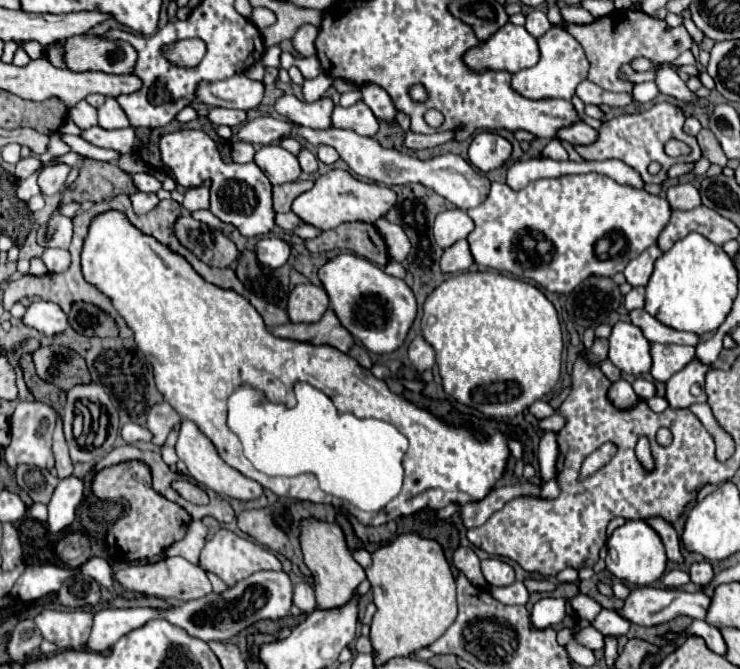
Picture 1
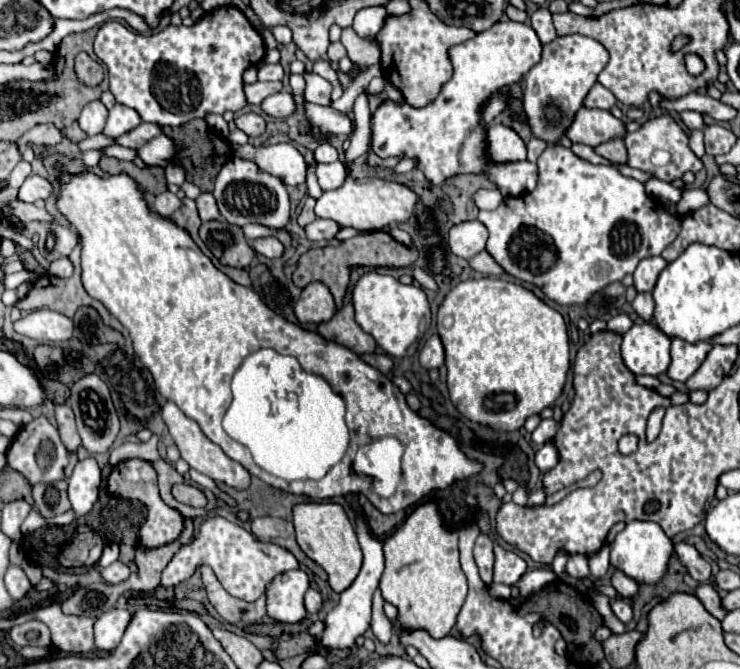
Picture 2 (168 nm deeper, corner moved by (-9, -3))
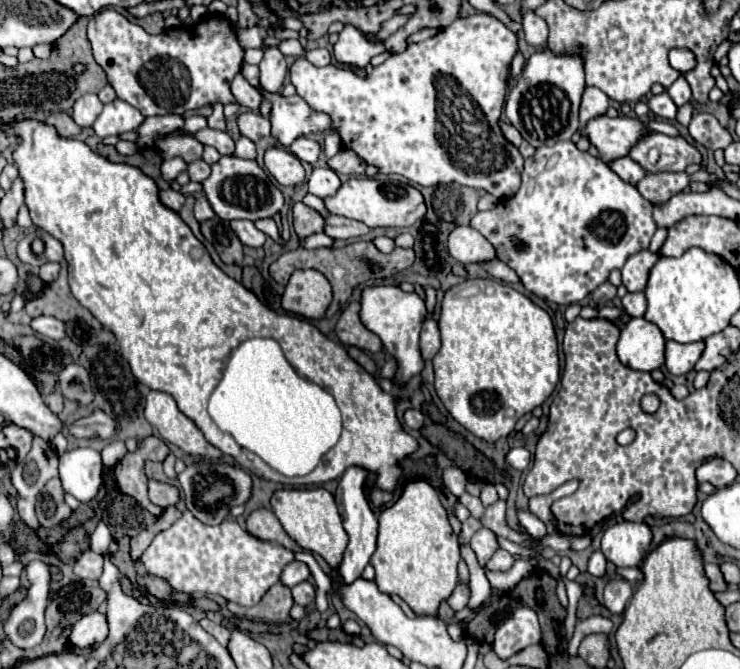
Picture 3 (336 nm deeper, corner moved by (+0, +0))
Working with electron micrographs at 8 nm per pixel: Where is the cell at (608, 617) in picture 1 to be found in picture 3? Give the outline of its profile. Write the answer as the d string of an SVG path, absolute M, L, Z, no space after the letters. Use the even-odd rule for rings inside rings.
M612 579L604 589L604 605L610 609L610 613L620 615L632 593L632 585L626 579Z

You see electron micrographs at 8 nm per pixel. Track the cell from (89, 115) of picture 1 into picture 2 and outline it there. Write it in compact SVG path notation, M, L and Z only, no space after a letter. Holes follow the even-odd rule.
M95 100L83 108L79 116L79 126L83 132L87 132L87 136L95 136L103 132L105 120L107 120L107 108L99 100Z

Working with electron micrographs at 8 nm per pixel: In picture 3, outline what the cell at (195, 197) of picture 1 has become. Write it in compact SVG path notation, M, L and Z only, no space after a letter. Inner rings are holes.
M200 195L198 199L196 199L196 205L194 205L194 215L196 215L196 219L202 223L202 221L208 221L208 219L212 219L216 213L212 211L212 207L210 207L210 203L208 203L208 199L204 197L204 195Z

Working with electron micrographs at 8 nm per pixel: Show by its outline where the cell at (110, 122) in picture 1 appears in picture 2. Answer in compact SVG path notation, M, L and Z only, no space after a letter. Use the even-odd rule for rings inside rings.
M115 104L109 110L109 118L107 118L103 134L111 136L111 138L117 138L117 136L133 130L139 124L141 124L141 118L139 118L139 114L133 108L127 108L123 104Z

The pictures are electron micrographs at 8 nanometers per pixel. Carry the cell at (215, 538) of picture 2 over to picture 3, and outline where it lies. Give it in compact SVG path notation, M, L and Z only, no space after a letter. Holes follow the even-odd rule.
M184 511L174 525L154 537L140 559L150 575L166 579L176 591L220 595L226 601L252 607L280 581L282 569L294 561L294 553L278 543L256 539L234 519L210 527Z

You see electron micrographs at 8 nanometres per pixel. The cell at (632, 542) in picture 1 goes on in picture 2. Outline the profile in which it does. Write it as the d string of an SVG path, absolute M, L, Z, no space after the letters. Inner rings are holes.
M633 520L619 532L611 544L611 566L621 570L625 576L633 578L639 584L657 584L669 568L669 558L673 554L673 540L657 526L655 522Z

